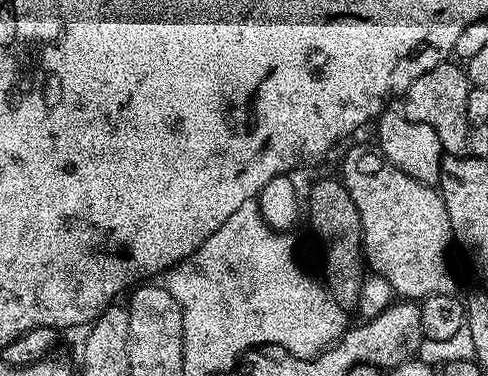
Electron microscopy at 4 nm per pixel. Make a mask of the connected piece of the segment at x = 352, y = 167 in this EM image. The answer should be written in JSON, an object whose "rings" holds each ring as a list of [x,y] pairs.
{"rings":[[[356,145],[346,150],[339,173],[362,219],[362,252],[367,268],[386,279],[400,299],[455,294],[456,277],[448,266],[448,248],[453,248],[454,238],[443,197],[433,186],[406,175],[383,153],[372,149]]]}

